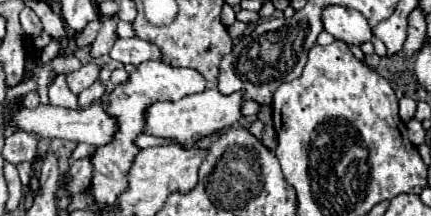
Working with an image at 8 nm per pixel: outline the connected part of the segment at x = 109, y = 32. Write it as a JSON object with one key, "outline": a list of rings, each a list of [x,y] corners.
{"outline":[[[105,17],[105,19],[103,19],[103,27],[99,29],[99,35],[97,35],[95,43],[91,43],[91,49],[89,49],[91,57],[99,59],[99,57],[107,55],[107,53],[111,51],[113,43],[115,43],[115,39],[117,39],[117,31],[115,31],[115,21],[113,21],[111,17]]]}

